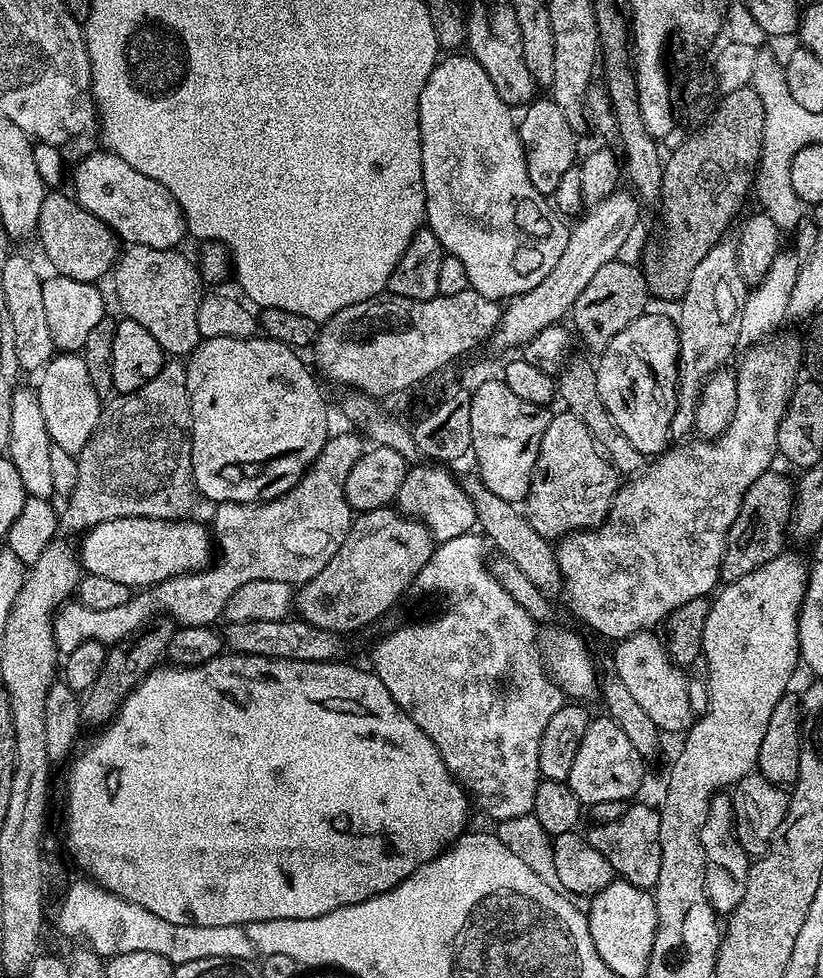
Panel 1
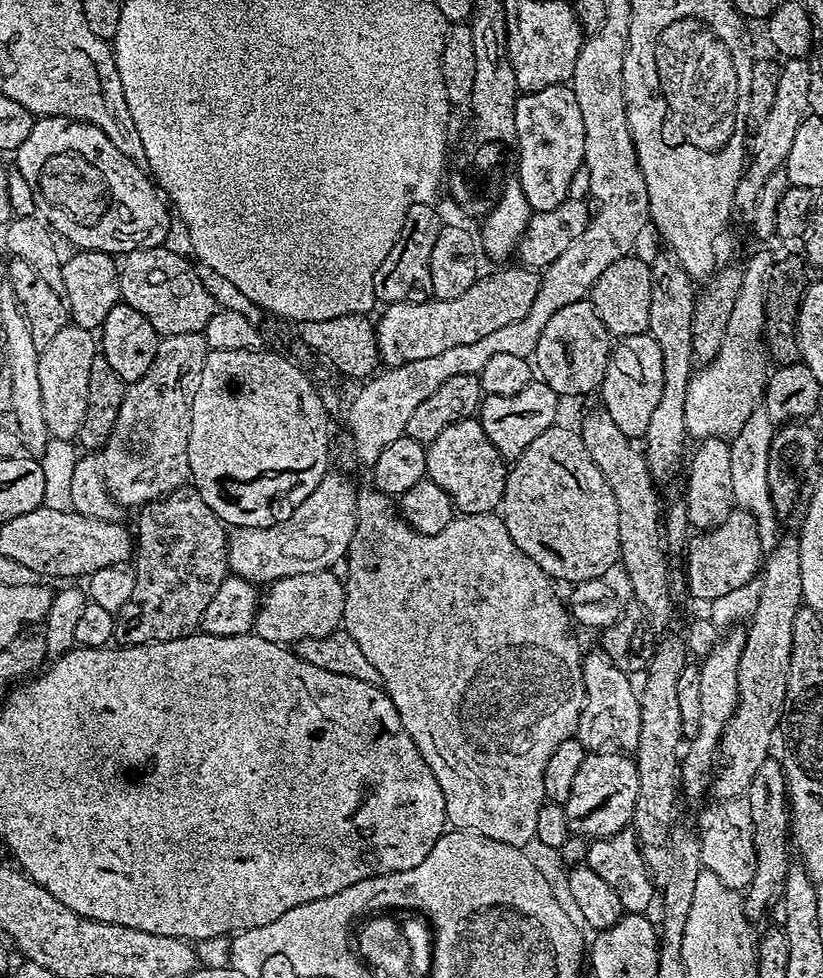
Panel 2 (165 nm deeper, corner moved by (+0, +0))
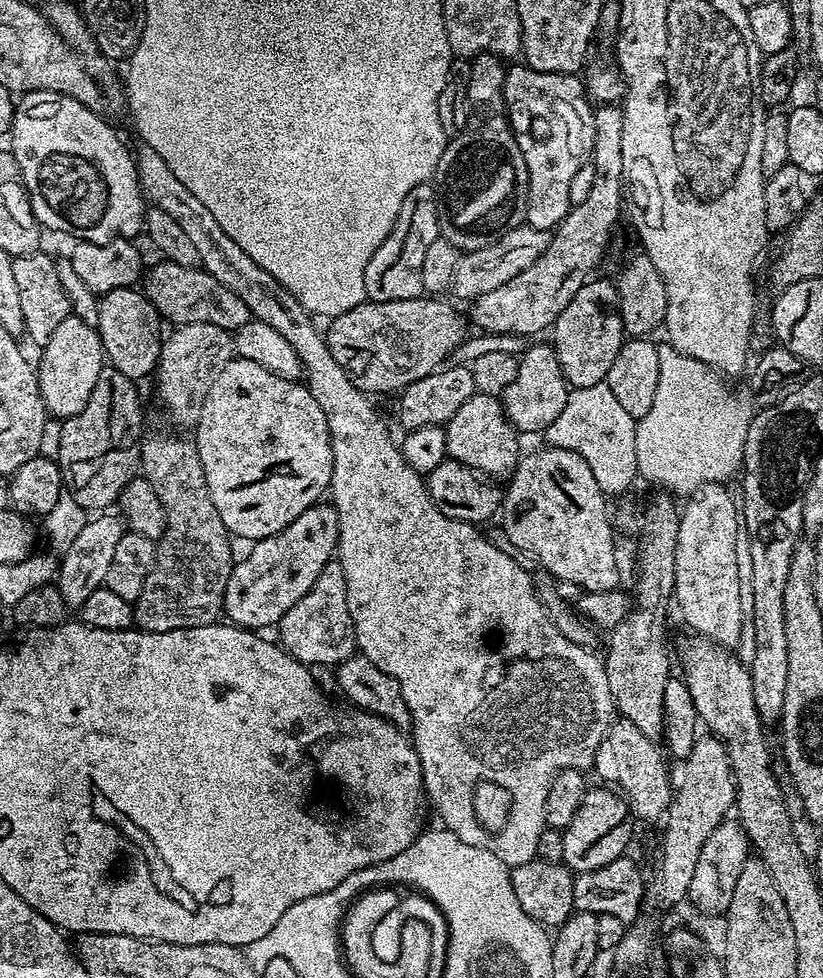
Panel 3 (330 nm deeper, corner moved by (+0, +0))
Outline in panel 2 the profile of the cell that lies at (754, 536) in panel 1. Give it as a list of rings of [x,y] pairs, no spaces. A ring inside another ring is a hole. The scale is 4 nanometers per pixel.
[[[733,510],[721,524],[697,536],[700,537],[697,540],[695,537],[689,543],[686,549],[688,561],[682,565],[684,581],[688,584],[688,596],[691,599],[704,602],[722,599],[738,587],[757,579],[762,568],[762,551],[756,520],[749,512]]]

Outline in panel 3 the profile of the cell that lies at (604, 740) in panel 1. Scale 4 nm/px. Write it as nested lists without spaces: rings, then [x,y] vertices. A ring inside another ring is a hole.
[[[608,786],[599,787],[589,787],[582,798],[582,806],[578,806],[578,814],[574,814],[574,822],[562,832],[562,862],[573,874],[599,870],[629,851],[633,824],[630,805],[619,791]]]

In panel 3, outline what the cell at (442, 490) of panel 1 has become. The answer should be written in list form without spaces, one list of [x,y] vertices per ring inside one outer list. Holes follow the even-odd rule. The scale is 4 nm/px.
[[[476,391],[470,398],[466,398],[458,414],[450,418],[450,422],[444,428],[444,433],[448,456],[488,478],[511,477],[522,455],[521,437],[514,425],[509,422],[508,417],[504,415],[504,406],[499,396]]]

